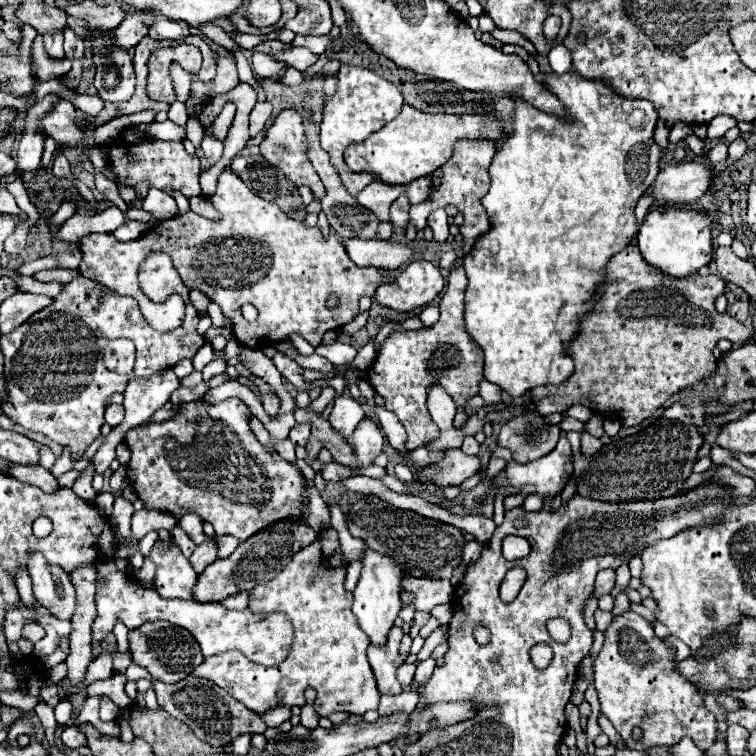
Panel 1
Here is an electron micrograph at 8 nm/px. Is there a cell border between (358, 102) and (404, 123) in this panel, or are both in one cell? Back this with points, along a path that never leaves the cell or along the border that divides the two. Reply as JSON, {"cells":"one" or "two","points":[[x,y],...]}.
{"cells":"two","points":[[377,180],[373,171],[352,171],[345,162],[344,153],[352,145],[367,141],[372,133],[379,131],[384,125],[398,117],[405,104]]}

